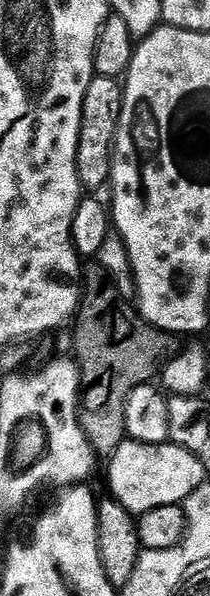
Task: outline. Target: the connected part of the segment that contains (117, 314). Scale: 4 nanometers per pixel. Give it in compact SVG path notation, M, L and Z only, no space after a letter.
M93 268L88 274L88 290L86 286L86 293L83 295L82 301L74 315L74 323L76 322L76 330L74 329L74 361L80 368L80 409L78 417L80 426L84 430L85 437L88 438L93 450L100 456L111 456L115 454L116 449L119 448L126 440L128 429L126 428L126 400L130 396L130 392L134 392L134 388L139 386L149 385L153 381L152 377L161 373L162 367L169 360L176 357L178 353L177 339L171 334L167 334L164 330L160 330L157 326L152 326L149 322L144 321L139 313L125 299L121 298L120 291L116 289L115 285L99 269Z

